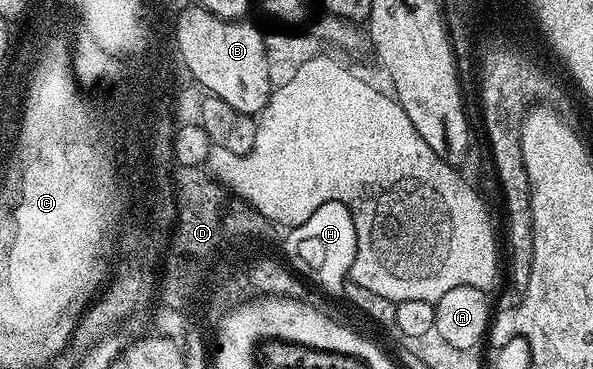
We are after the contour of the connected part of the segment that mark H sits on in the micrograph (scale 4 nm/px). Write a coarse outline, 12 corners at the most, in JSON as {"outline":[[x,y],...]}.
{"outline":[[345,196],[305,218],[263,211],[268,233],[326,295],[340,297],[360,259]]}

